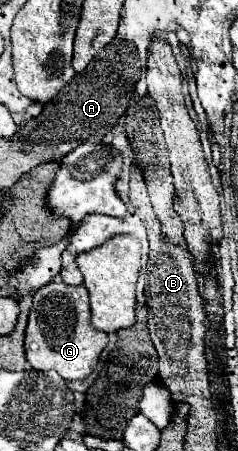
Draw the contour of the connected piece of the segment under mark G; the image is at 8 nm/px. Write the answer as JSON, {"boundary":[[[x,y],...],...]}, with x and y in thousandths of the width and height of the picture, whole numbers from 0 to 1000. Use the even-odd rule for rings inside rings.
{"boundary":[[[252,616],[143,647],[143,674],[109,723],[109,794],[151,820],[235,820],[269,843],[345,843],[412,807],[454,745],[378,714],[370,643],[286,634]]]}

